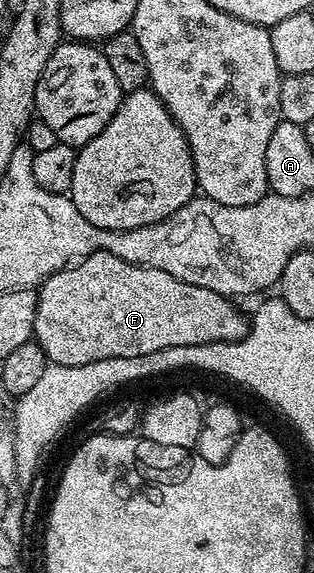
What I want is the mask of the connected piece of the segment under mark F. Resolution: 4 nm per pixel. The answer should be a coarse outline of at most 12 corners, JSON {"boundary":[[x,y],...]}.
{"boundary":[[107,252],[42,281],[33,339],[84,366],[242,340],[231,297]]}

